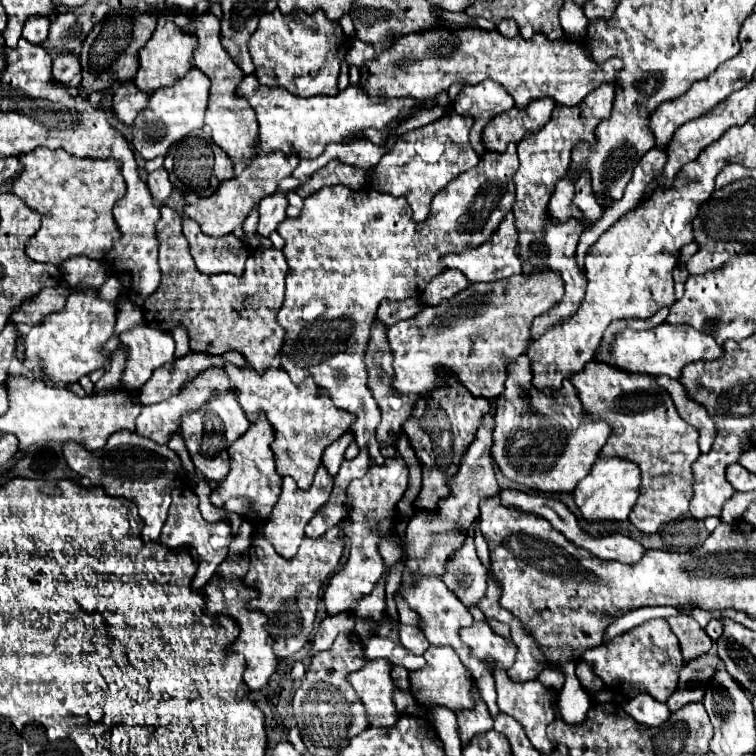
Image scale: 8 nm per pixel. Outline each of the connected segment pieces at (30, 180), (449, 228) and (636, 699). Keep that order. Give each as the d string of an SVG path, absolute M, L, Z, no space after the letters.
M37 148L33 152L21 154L21 172L11 182L11 192L19 196L31 210L41 214L41 228L37 234L25 244L25 254L35 262L55 264L59 266L69 256L89 256L93 260L103 260L103 256L113 246L113 240L117 240L119 232L113 224L113 204L125 196L125 180L121 176L121 164L113 158L75 158L65 150L47 150Z
M509 144L508 148L503 153L488 152L482 157L479 166L477 168L471 168L469 172L463 172L461 176L457 176L457 180L451 180L451 184L447 184L435 198L433 198L433 204L431 204L431 212L427 216L427 220L423 222L413 222L411 216L409 216L409 204L405 197L395 197L391 194L381 194L377 192L375 188L361 188L361 190L351 190L343 184L335 184L335 186L325 186L321 190L317 190L315 194L307 196L303 200L303 208L301 208L301 214L297 218L285 218L283 224L279 224L277 232L281 234L281 238L285 240L285 248L283 248L283 254L287 258L287 264L289 264L289 270L287 270L287 278L285 278L285 302L279 310L279 324L285 328L285 342L283 342L283 348L279 352L279 368L285 370L289 374L289 378L293 380L293 384L301 384L307 376L311 376L315 380L315 384L319 386L319 394L325 394L329 396L337 408L341 410L347 410L349 414L355 416L353 424L351 424L351 432L357 440L359 446L369 446L369 454L371 454L371 460L373 462L383 462L385 458L379 452L379 442L375 438L375 428L381 420L381 412L371 396L371 390L367 388L367 370L365 370L365 350L367 350L367 344L369 344L369 328L375 320L375 312L381 304L381 300L389 298L389 300L405 300L405 298L417 298L425 286L429 284L429 280L437 274L443 272L441 268L441 256L449 254L449 252L463 252L465 248L477 248L481 244L485 244L499 228L503 216L507 212L511 212L511 204L515 202L515 188L512 181L512 177L519 167L519 159L517 154L517 145Z
M645 694L633 696L625 704L625 712L643 726L661 726L671 714L665 704L657 704L657 700Z

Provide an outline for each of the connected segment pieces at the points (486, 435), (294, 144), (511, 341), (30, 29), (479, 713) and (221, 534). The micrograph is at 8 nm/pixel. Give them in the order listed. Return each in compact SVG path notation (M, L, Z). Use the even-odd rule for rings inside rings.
M487 414L475 436L475 442L469 446L469 452L461 460L461 468L457 476L453 476L451 496L447 500L441 500L437 512L431 512L431 514L415 512L411 520L407 522L407 532L405 532L405 538L407 538L407 562L405 564L407 566L405 566L403 576L409 576L409 568L421 568L421 572L437 572L441 576L441 572L445 572L445 560L449 560L449 556L457 548L461 548L461 540L465 540L465 536L461 536L463 530L459 528L469 528L469 524L477 520L481 498L499 494L495 468L489 456L491 442L493 442L491 432L493 432L493 416Z
M245 76L237 90L237 96L245 98L249 106L255 110L257 122L259 122L259 140L257 140L257 154L265 156L275 150L283 152L285 156L291 156L291 148L299 158L317 158L325 144L329 142L345 142L357 132L363 132L367 128L387 128L401 112L411 118L421 108L413 104L413 100L405 98L391 98L391 100L377 100L365 96L361 88L347 86L337 96L313 96L313 98L299 98L291 92L285 92L285 88L265 88L259 84L257 76ZM285 142L289 152L285 152Z
M523 272L509 280L469 284L443 304L423 308L415 318L397 322L387 330L395 372L391 388L399 394L431 392L437 384L443 384L443 378L437 374L439 368L443 372L455 372L473 396L495 400L507 380L507 362L515 360L529 346L531 322L549 312L561 298L563 280L557 272Z
M31 16L27 22L25 22L25 28L23 28L23 38L33 42L33 44L41 44L41 40L45 40L47 32L49 32L49 22L51 18L41 18L41 16Z
M473 684L473 698L475 698L475 708L457 714L459 736L461 736L461 742L463 744L471 736L475 736L477 732L487 732L487 730L493 728L493 718L491 718L489 710L485 708L485 702L479 698L479 692L477 692L477 686L475 684Z
M183 486L183 488L175 488L171 492L171 506L169 506L169 518L163 526L163 532L161 532L161 538L159 538L159 544L165 546L165 548L185 548L185 550L195 550L195 556L197 556L197 574L193 578L193 584L191 588L195 592L201 592L203 586L215 576L217 572L217 566L225 560L227 556L227 550L229 550L229 542L231 542L231 524L227 520L221 520L221 522L215 522L215 524L209 524L207 520L203 520L197 504L199 504L199 498L193 494L193 490L189 486Z

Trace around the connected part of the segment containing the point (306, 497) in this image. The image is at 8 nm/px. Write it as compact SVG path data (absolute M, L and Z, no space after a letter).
M319 468L315 472L315 480L311 484L309 490L299 490L297 484L293 484L293 478L283 478L283 486L281 486L281 496L277 500L277 504L273 506L273 512L271 512L271 518L265 522L263 526L263 536L265 540L271 542L271 546L275 548L275 552L279 556L283 556L285 560L291 560L297 550L299 550L299 544L305 536L305 524L313 518L313 512L317 512L331 496L331 488L333 488L333 478L329 478L329 472L325 472L325 468Z

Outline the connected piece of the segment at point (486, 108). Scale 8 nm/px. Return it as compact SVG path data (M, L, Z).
M483 80L475 86L463 86L453 106L457 114L473 116L475 124L471 128L471 144L475 152L479 152L479 156L485 154L485 148L481 144L481 132L485 124L489 124L489 120L493 120L497 114L511 108L513 108L513 98L495 80Z

